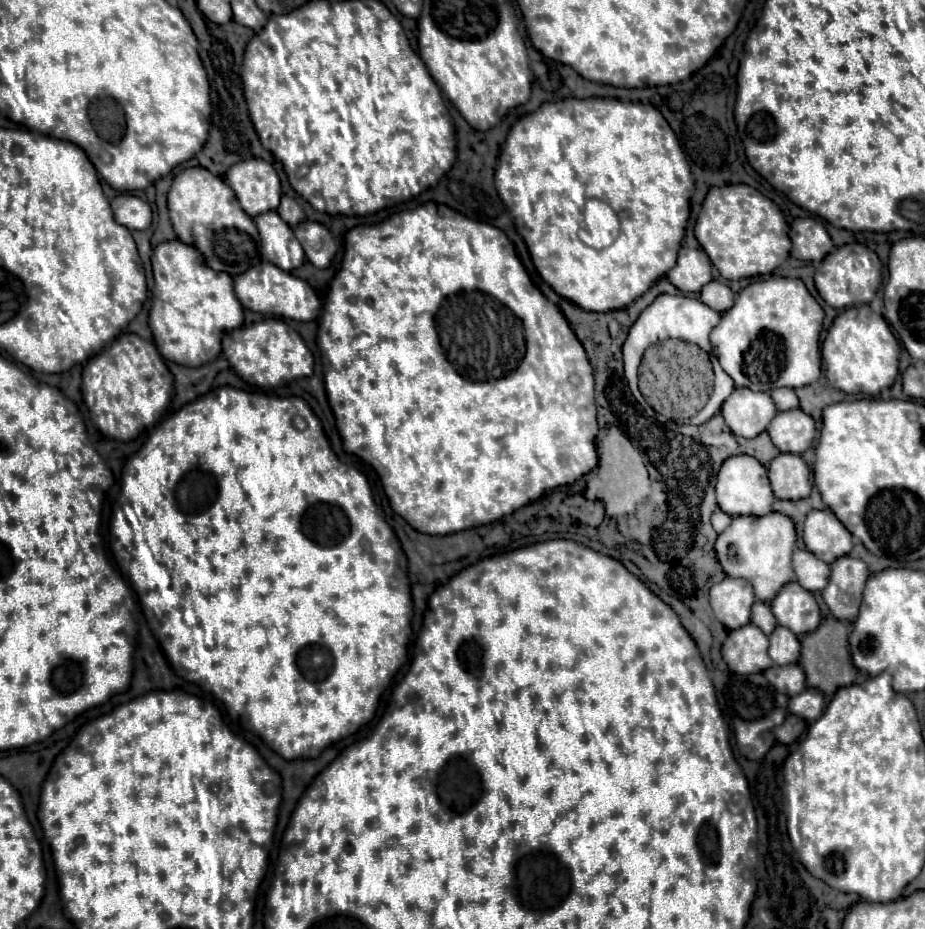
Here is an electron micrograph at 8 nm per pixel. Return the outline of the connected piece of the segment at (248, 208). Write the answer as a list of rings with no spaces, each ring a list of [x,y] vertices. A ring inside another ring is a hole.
[[[249,158],[233,164],[227,170],[225,180],[233,188],[241,208],[251,218],[275,210],[279,206],[279,176],[275,168],[261,158]]]

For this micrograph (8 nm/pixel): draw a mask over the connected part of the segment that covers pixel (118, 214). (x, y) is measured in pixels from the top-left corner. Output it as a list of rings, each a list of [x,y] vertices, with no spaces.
[[[119,194],[111,200],[115,220],[129,230],[147,230],[151,226],[151,208],[133,194]]]

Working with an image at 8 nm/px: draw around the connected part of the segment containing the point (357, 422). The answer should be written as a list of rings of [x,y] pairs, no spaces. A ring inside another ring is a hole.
[[[427,202],[415,209],[393,214],[377,224],[351,228],[345,234],[345,256],[341,270],[331,280],[323,306],[317,344],[321,350],[325,390],[337,418],[343,450],[359,456],[375,468],[391,508],[403,516],[411,528],[423,534],[443,536],[495,522],[539,500],[553,488],[575,482],[579,476],[597,466],[595,434],[599,432],[599,424],[595,414],[593,368],[561,310],[531,282],[529,274],[517,260],[513,244],[505,232],[495,226],[475,222],[449,206]],[[525,358],[537,358],[537,366],[533,366],[533,370],[525,370]],[[397,366],[409,366],[409,398],[401,394],[401,370],[397,370]]]

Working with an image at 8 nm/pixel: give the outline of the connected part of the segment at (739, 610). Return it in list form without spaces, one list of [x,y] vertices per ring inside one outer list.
[[[725,578],[711,586],[711,608],[725,628],[735,630],[749,624],[751,604],[755,602],[753,586],[743,578]]]

